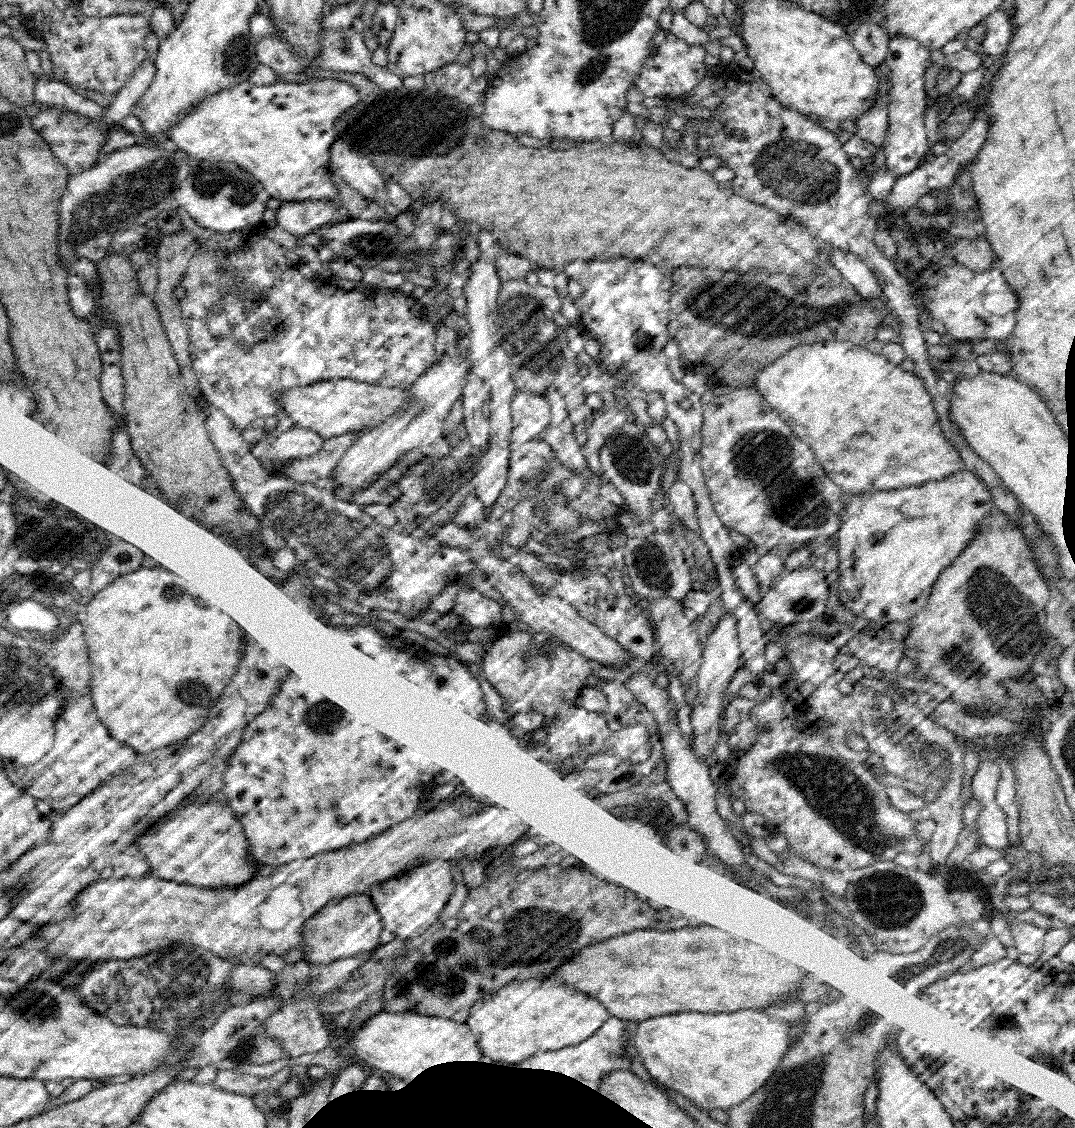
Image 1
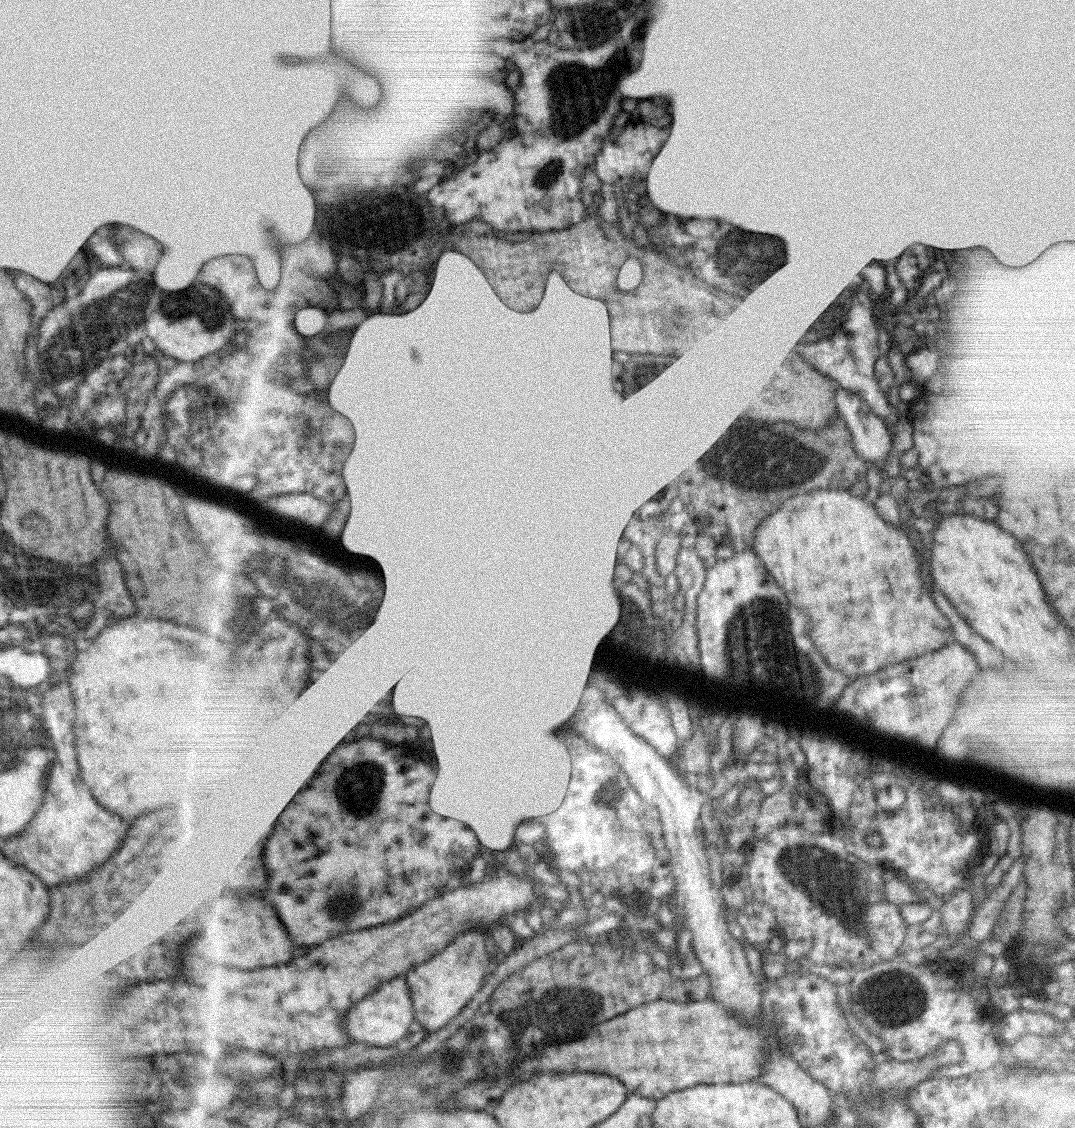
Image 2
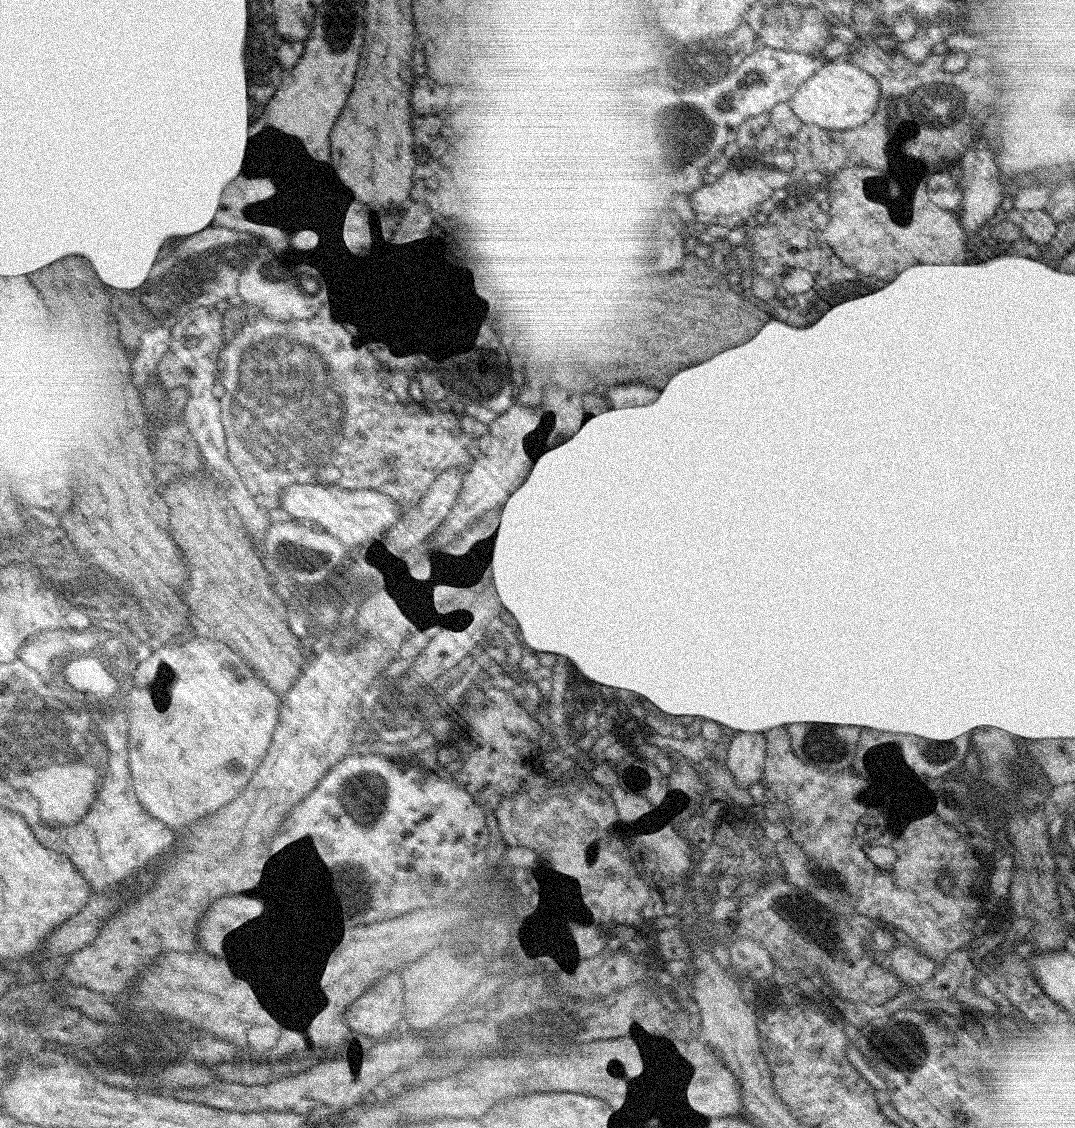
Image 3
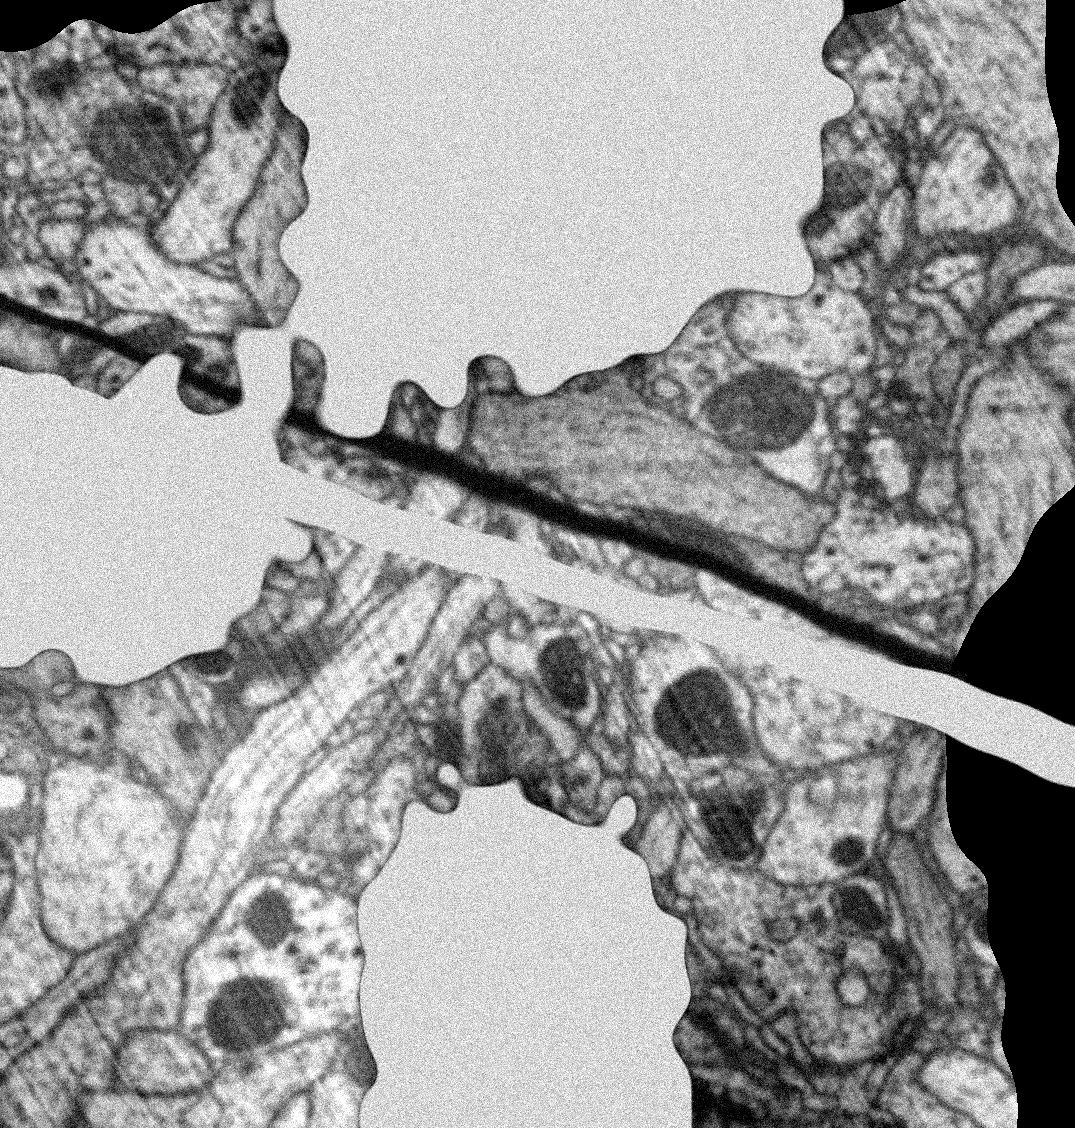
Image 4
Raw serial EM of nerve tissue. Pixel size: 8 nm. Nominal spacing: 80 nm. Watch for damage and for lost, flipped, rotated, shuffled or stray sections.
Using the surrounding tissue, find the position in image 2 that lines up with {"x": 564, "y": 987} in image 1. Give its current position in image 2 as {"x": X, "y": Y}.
{"x": 588, "y": 1064}

